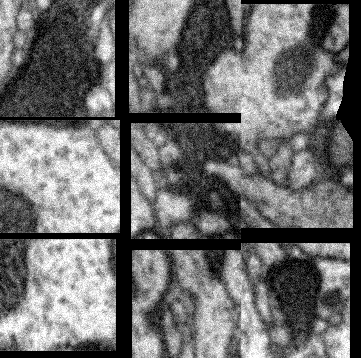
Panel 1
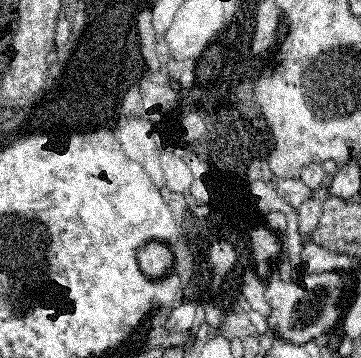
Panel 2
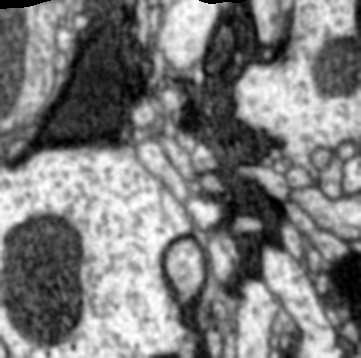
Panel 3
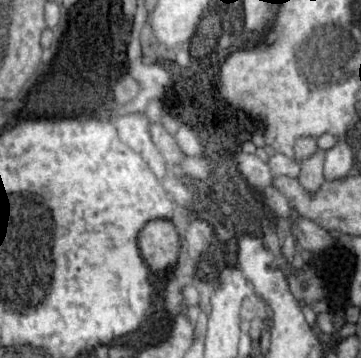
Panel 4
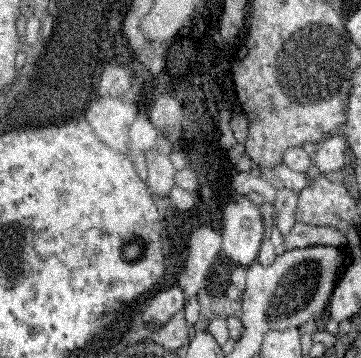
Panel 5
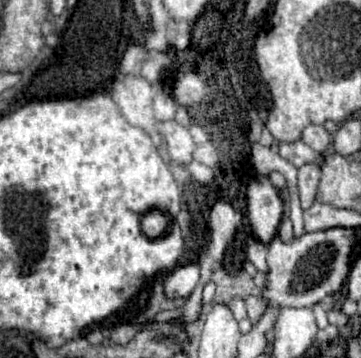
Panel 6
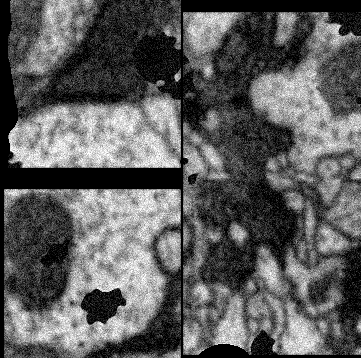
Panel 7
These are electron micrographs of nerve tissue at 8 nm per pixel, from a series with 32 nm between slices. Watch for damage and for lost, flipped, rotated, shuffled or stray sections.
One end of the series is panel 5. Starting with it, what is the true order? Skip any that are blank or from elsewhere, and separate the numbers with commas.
5, 6, 2, 7, 4, 3, 1

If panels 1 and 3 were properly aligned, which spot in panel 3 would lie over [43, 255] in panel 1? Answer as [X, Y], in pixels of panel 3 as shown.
[96, 277]

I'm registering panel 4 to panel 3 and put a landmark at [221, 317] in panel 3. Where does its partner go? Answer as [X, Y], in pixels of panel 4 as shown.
[193, 299]

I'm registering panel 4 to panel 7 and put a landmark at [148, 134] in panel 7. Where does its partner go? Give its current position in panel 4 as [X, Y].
[122, 149]

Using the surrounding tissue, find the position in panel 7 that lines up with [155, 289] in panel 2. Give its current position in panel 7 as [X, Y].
[173, 280]

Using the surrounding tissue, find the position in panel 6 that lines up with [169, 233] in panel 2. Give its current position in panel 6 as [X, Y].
[170, 197]

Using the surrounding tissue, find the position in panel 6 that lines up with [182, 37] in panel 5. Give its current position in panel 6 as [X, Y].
[208, 13]

